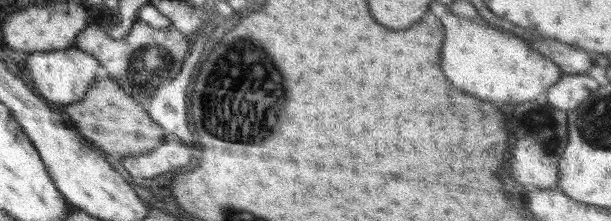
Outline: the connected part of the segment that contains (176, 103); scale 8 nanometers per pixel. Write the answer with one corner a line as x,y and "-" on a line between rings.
198,50
190,52
183,64
182,72
172,80
158,87
152,95
152,102
148,108
148,114
152,120
164,130
176,134
184,142
192,142
192,132
188,128
188,90
190,90
190,74
194,70
194,64
198,62

